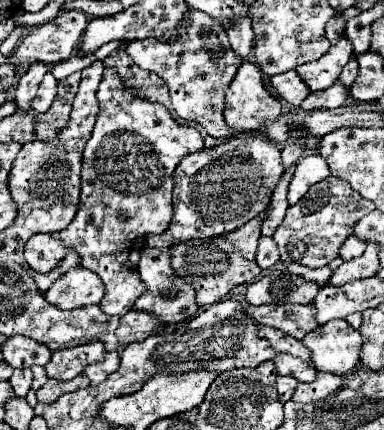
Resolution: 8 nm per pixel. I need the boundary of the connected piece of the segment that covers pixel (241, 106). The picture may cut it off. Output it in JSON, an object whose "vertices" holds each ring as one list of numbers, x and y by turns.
{"vertices":[[243,61,243,65,239,67,235,79,231,81,231,85,227,89,227,97,225,97,223,115,225,115,227,125,239,133,255,131,265,119,277,119,279,113,281,113,281,101,267,91,261,69,251,61]]}

